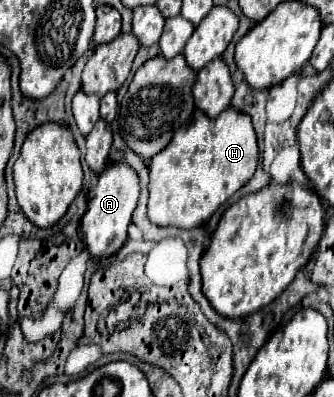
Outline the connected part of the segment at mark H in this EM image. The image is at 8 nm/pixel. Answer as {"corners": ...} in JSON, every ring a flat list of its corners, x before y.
{"corners":[[226,108,216,120,208,120,200,110,192,114,188,128,180,128,168,148,158,152,150,160,150,182,148,182,148,218,158,226,176,226,176,228,196,228,202,226,220,204,224,204,236,190,240,190,252,176,258,166,258,144,256,132,252,128,250,116]]}

